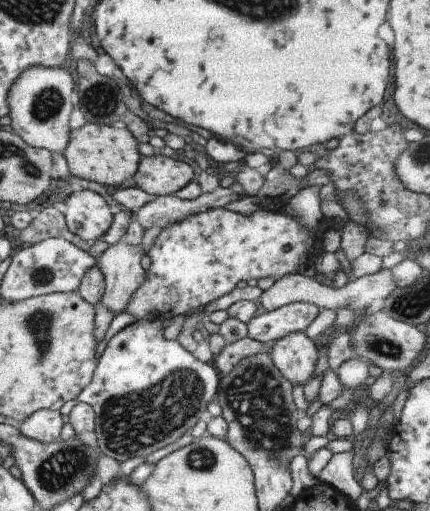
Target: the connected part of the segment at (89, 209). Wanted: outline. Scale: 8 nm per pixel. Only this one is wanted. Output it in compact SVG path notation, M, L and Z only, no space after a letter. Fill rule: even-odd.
M75 187L65 203L69 230L83 240L101 240L113 226L116 211L97 192Z

